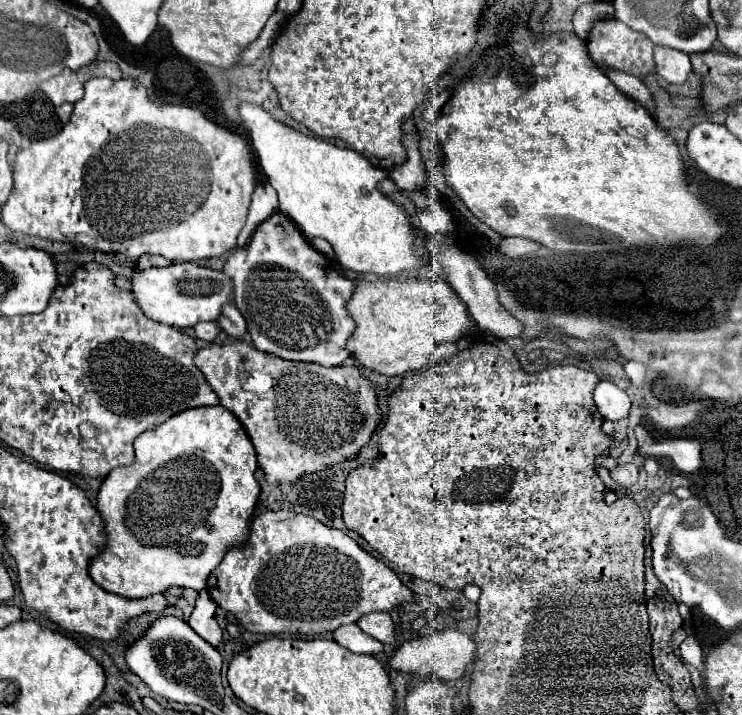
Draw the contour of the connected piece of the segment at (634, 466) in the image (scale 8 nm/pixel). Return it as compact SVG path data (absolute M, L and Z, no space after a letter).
M636 455L632 463L626 465L616 465L614 469L610 469L610 477L616 481L616 485L626 487L632 485L634 481L638 481L638 465L642 465L642 457Z

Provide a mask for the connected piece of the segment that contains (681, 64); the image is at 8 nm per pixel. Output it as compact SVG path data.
M654 47L654 59L656 71L666 79L666 83L684 83L688 73L692 71L690 57L670 47Z

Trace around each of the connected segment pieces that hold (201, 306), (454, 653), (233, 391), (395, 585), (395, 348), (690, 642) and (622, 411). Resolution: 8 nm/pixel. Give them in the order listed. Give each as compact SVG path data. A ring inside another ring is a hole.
M172 263L168 267L138 269L130 277L132 295L138 307L152 321L160 321L172 327L188 329L200 321L216 321L224 303L232 303L230 279L214 269L200 267L196 263ZM230 285L230 289L228 289Z
M454 627L442 629L436 635L404 641L400 649L396 649L388 661L388 665L394 669L416 673L416 675L438 675L444 681L460 679L466 667L474 663L476 663L476 641L468 633L454 629Z
M242 339L228 345L208 345L200 349L194 357L194 365L206 375L206 381L220 397L220 405L240 419L256 449L258 467L268 483L294 485L308 473L344 465L368 445L382 419L376 385L364 377L360 369L346 371L346 367L320 367L320 363L284 361L246 345Z
M264 511L250 527L248 541L240 547L230 547L220 565L208 577L208 593L222 609L230 611L238 623L264 635L322 635L332 633L340 625L356 623L362 615L374 611L390 611L406 601L412 601L412 591L402 585L396 573L364 551L352 537L340 529L330 529L320 521L294 511Z
M410 277L376 283L360 281L348 301L348 311L356 321L348 349L362 367L388 377L428 369L450 359L452 353L458 351L458 341L474 327L468 307L442 279Z
M688 637L680 645L680 655L684 657L684 661L688 661L698 671L702 671L702 651L700 651L700 645L698 645L698 639L696 637Z
M600 381L594 389L594 403L600 415L608 421L620 421L630 413L630 397L624 389L614 385L612 381Z

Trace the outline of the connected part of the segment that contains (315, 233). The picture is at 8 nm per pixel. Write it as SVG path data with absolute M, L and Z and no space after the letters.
M244 103L240 107L240 117L258 153L260 167L264 169L268 183L278 193L280 211L288 215L306 237L326 239L334 247L336 259L342 265L342 269L350 269L356 273L376 273L376 275L394 277L394 275L400 275L410 269L418 269L428 263L428 259L414 247L416 231L412 229L406 213L376 189L376 183L386 177L382 169L372 167L360 153L352 149L342 149L342 147L336 147L336 145L330 145L318 139L304 137L302 133L272 119L268 111L252 103Z

